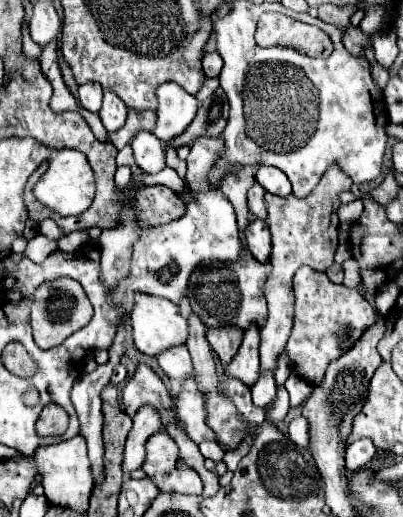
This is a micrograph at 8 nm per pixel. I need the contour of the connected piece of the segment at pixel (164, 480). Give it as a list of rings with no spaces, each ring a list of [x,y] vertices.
[[[161,430],[147,440],[147,458],[141,470],[161,492],[201,494],[203,484],[199,474],[195,474],[195,470],[177,468],[177,454],[177,444],[165,430]]]

